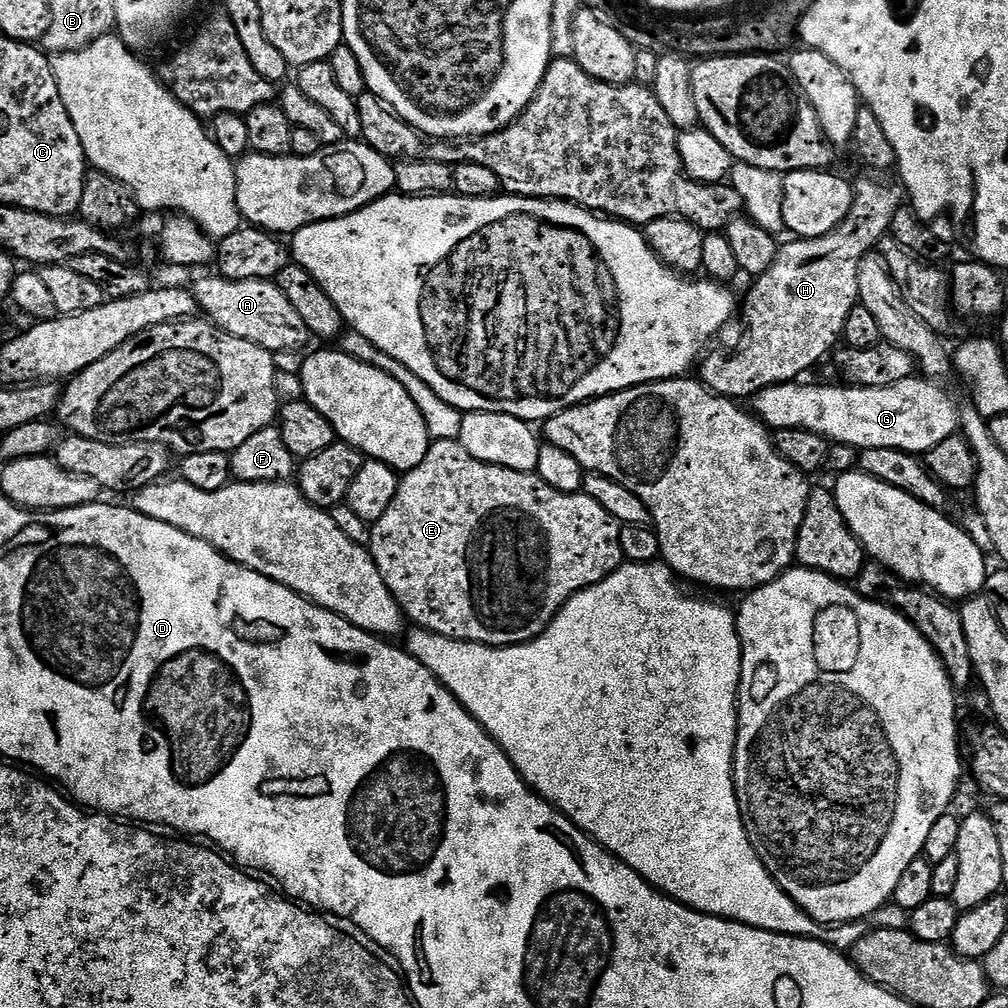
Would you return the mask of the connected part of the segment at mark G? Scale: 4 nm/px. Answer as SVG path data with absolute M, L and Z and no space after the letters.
M913 378L906 382L898 382L894 386L881 388L831 388L828 384L775 384L762 390L754 397L754 412L769 429L801 428L814 430L814 434L822 434L832 444L849 444L852 448L897 448L903 452L926 454L938 442L946 442L946 438L957 435L960 428L961 409L956 408L952 396L944 388L939 388L932 378Z

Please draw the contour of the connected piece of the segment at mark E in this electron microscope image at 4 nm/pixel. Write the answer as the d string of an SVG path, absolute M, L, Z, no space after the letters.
M437 440L429 443L426 458L422 458L422 462L418 466L414 466L409 472L405 472L400 476L398 494L394 494L394 502L390 502L386 514L382 514L382 518L378 518L375 524L372 525L372 543L370 545L370 551L374 558L374 562L378 566L378 570L382 574L382 578L386 582L386 586L392 591L392 596L400 603L400 608L404 611L405 617L407 617L413 625L424 628L428 632L433 632L439 636L445 636L451 640L469 640L475 644L507 646L509 644L527 644L528 641L534 639L534 637L541 636L541 634L543 634L548 628L548 623L559 614L562 610L562 606L566 606L566 602L570 598L574 598L582 590L586 590L590 586L602 582L611 572L616 571L621 564L625 563L625 558L622 554L622 542L620 541L621 527L622 525L620 521L615 520L605 508L598 506L598 502L594 502L594 498L585 496L583 491L559 492L558 490L554 490L554 486L546 486L546 482L542 482L542 478L536 475L535 472L519 472L518 470L503 468L497 464L487 464L486 462L482 462L478 458L471 456L471 454L460 445L459 440Z

